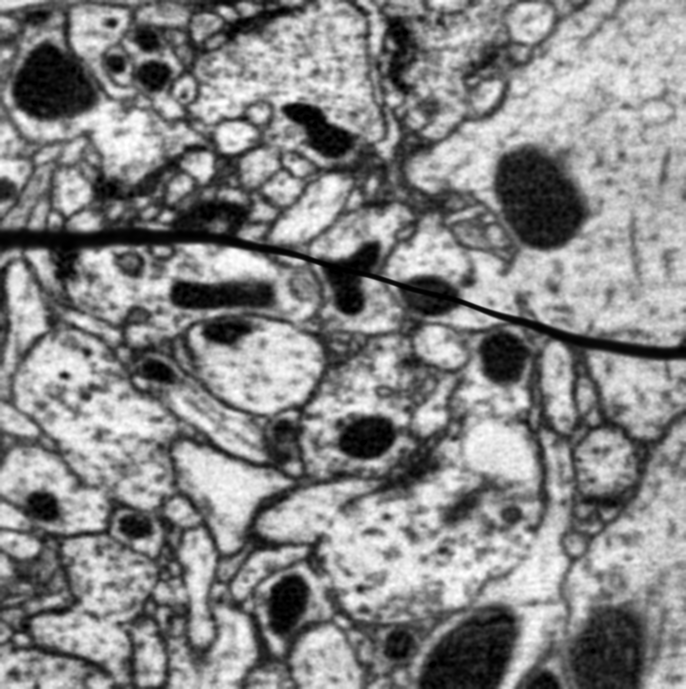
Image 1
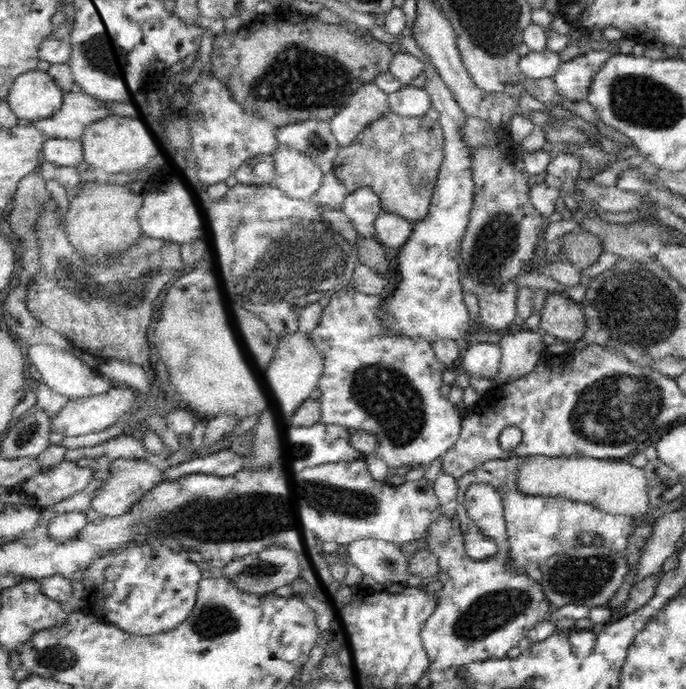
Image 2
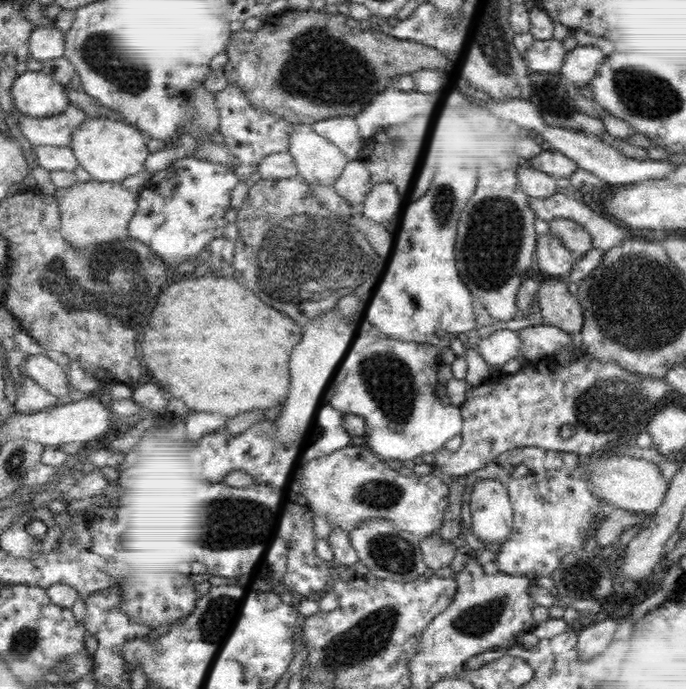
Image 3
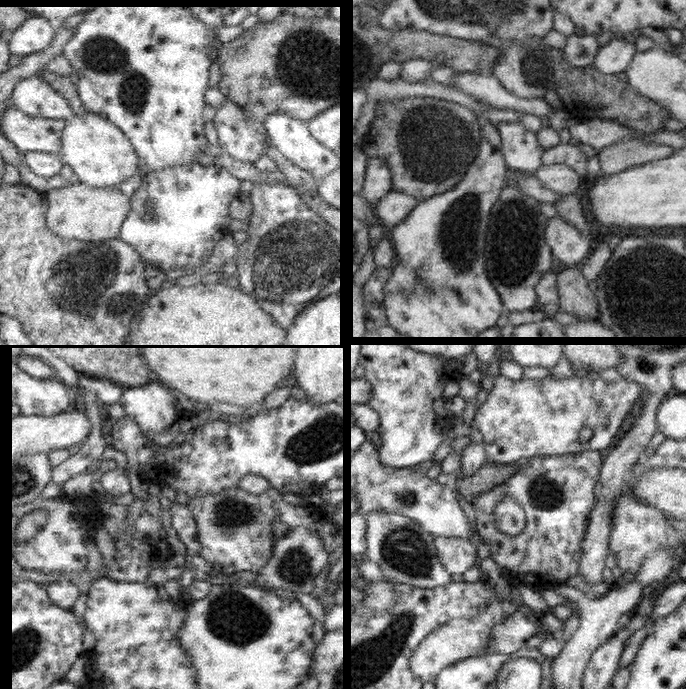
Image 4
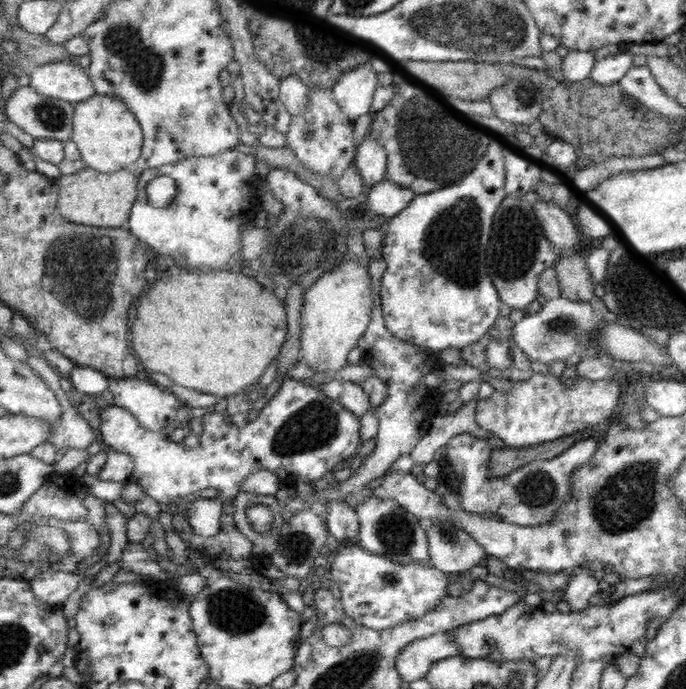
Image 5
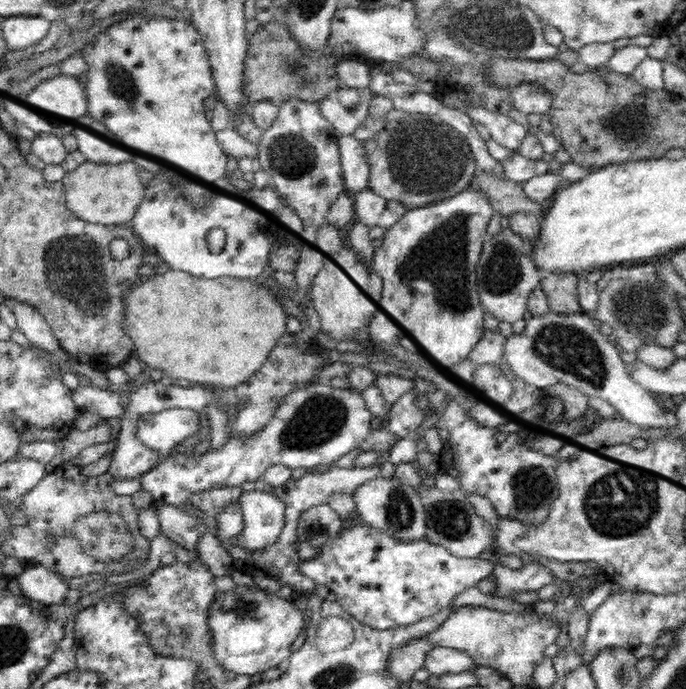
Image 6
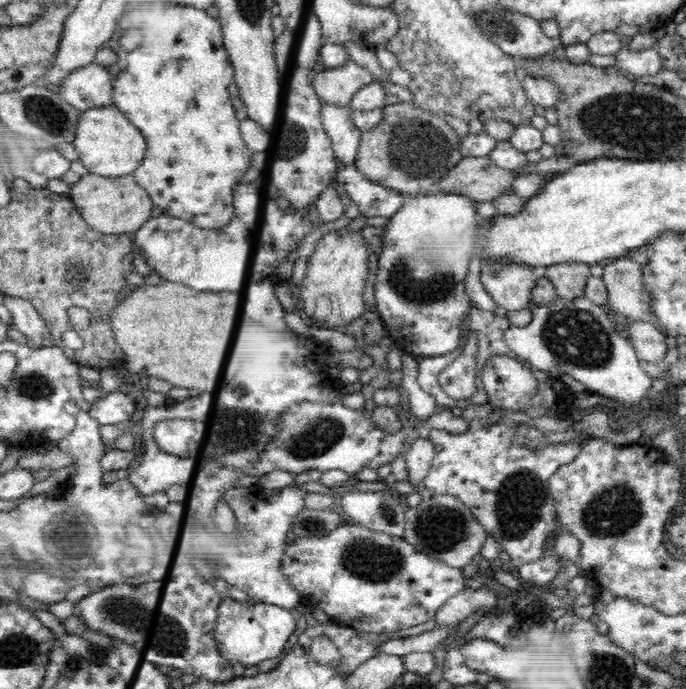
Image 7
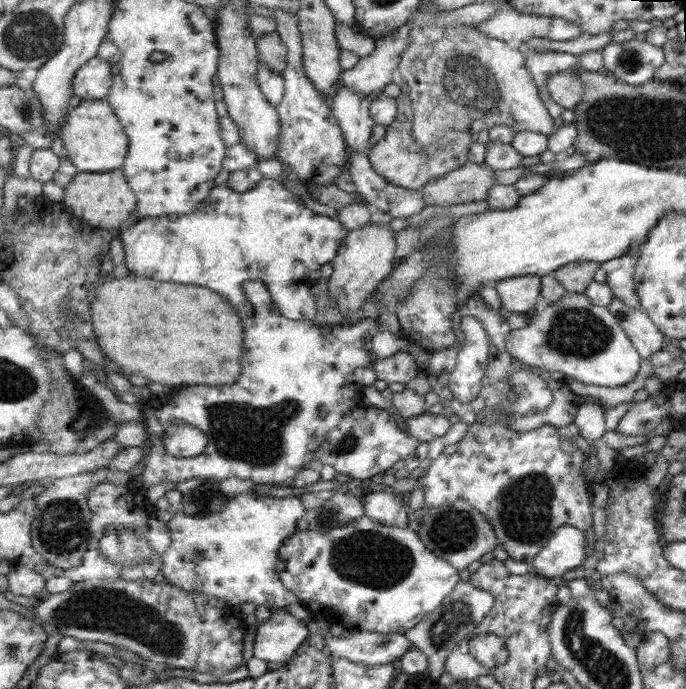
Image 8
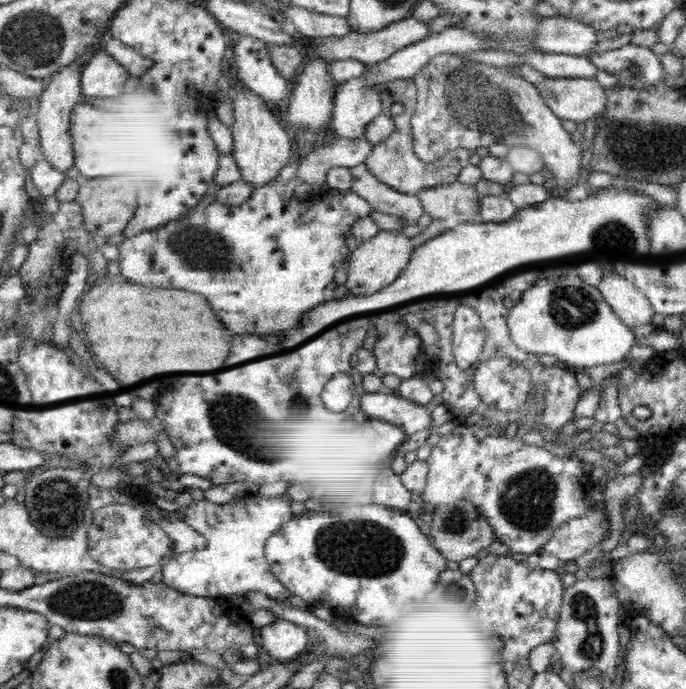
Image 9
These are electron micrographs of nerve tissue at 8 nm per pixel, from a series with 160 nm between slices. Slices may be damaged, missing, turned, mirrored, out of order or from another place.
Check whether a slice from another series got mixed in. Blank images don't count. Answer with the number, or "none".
1

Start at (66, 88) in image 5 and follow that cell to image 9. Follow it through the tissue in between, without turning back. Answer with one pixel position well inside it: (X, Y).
(103, 77)

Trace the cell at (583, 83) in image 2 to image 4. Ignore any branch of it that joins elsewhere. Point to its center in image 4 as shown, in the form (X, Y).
(616, 58)

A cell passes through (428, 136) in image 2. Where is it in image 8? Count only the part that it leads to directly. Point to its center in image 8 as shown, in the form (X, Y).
(399, 157)

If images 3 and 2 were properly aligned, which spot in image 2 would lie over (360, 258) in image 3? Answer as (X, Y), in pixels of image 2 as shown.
(337, 259)

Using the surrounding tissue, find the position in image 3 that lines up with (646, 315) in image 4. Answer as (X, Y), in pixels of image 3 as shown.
(630, 321)

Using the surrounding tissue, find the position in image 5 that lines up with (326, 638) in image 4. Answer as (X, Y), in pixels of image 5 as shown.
(316, 633)

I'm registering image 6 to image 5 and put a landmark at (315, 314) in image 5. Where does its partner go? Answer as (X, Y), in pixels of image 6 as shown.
(316, 311)

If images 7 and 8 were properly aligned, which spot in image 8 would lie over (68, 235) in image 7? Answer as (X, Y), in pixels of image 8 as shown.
(59, 233)

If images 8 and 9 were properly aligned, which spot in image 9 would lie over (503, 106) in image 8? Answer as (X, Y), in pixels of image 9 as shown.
(505, 119)

